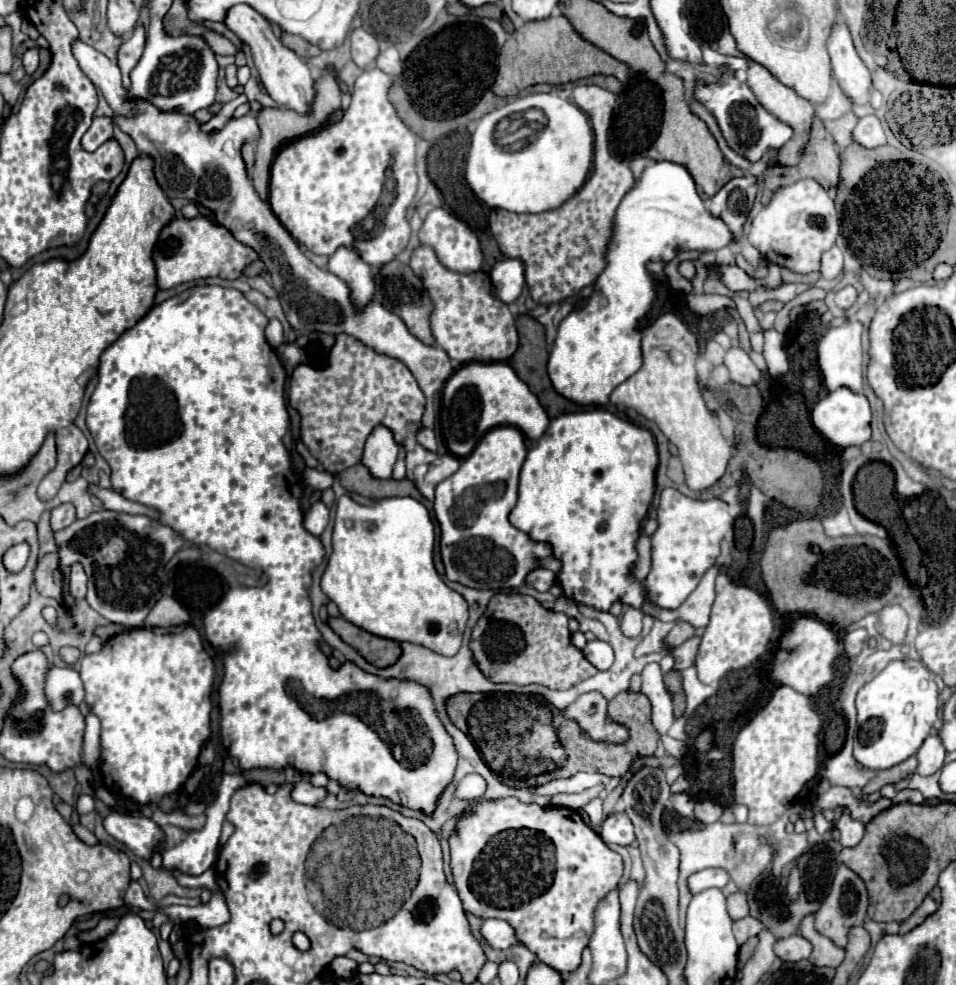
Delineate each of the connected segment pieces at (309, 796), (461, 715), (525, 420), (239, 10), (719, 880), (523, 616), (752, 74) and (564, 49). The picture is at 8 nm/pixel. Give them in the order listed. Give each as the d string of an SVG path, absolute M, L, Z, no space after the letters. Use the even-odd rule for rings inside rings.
M299 781L291 789L291 799L297 801L297 803L303 803L303 805L315 805L325 795L327 795L325 789L321 789L321 787L315 789L309 781Z
M459 693L455 697L451 697L451 701L447 701L447 713L451 717L451 721L461 729L465 731L467 723L467 715L469 715L469 709L471 705L475 705L475 693Z
M467 363L457 369L445 389L443 389L443 407L441 407L441 427L443 439L451 453L457 457L467 457L477 441L489 429L497 425L511 425L525 433L527 439L539 439L547 425L549 417L537 397L529 387L515 375L507 363Z
M239 3L227 11L225 25L243 43L247 43L251 47L255 67L261 75L261 81L263 81L267 93L275 99L275 103L283 105L287 109L295 109L297 113L307 113L309 105L313 101L313 77L309 73L309 67L299 55L295 55L289 47L285 47L279 37L275 37L269 21L261 13L257 13L253 7Z
M703 869L703 871L697 871L693 873L689 879L687 879L687 887L693 895L709 889L709 887L725 887L729 881L729 873L725 869Z
M495 593L487 611L471 635L471 651L481 673L495 683L545 685L549 689L571 689L597 673L597 669L569 643L569 617L545 609L531 595Z
M749 61L749 69L747 69L747 85L751 87L751 91L759 97L759 103L775 113L775 117L779 117L779 121L791 125L795 129L795 137L779 151L779 161L781 165L797 165L799 163L799 157L801 157L801 151L803 151L803 145L807 143L807 137L809 137L809 129L811 129L811 121L813 121L813 105L809 101L805 101L803 97L799 97L793 89L789 89L787 85L783 85L781 81L777 81L763 65L759 63L753 63Z
M547 17L543 21L531 21L523 27L515 29L507 43L501 47L499 53L499 67L497 77L491 87L491 91L497 97L515 97L517 91L537 85L537 83L549 83L549 85L565 85L573 83L577 79L585 79L591 75L613 75L621 83L629 83L629 67L605 51L593 47L585 39L581 39L567 17Z

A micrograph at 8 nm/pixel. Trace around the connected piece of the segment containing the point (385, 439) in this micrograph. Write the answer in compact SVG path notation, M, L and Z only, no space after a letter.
M379 425L373 429L373 433L365 443L361 465L365 465L371 477L375 479L391 479L397 455L399 455L399 445L395 445L391 431Z

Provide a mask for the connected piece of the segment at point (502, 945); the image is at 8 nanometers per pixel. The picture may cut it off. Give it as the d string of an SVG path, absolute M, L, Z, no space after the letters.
M485 919L481 927L481 935L495 947L495 949L509 949L517 945L515 929L503 919Z

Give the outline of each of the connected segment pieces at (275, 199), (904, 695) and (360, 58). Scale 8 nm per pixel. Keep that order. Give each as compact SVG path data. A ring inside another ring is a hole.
M377 67L363 71L357 77L357 81L355 81L355 89L351 93L351 105L349 105L349 109L343 113L343 117L339 121L325 123L317 131L307 133L307 135L301 135L297 139L285 143L283 147L279 147L279 151L277 151L275 159L273 159L273 165L271 165L271 183L269 183L269 203L271 203L271 209L279 217L279 221L283 223L283 227L299 243L303 243L313 253L333 255L337 247L345 245L349 249L355 249L369 265L375 267L375 265L385 265L387 261L391 261L397 253L401 253L405 249L405 245L409 241L411 229L409 229L409 221L407 221L407 207L411 205L413 195L417 191L417 173L415 173L415 143L417 143L417 135L397 117L395 107L389 103L387 91L389 91L391 83L393 83L393 75L387 75L381 69L377 69Z
M915 659L891 661L875 679L863 685L857 693L857 743L853 757L867 769L889 769L917 753L925 737L931 733L937 715L939 699L933 673Z
M353 29L351 31L351 59L357 67L369 67L379 55L379 43L377 39L367 33L365 29Z

